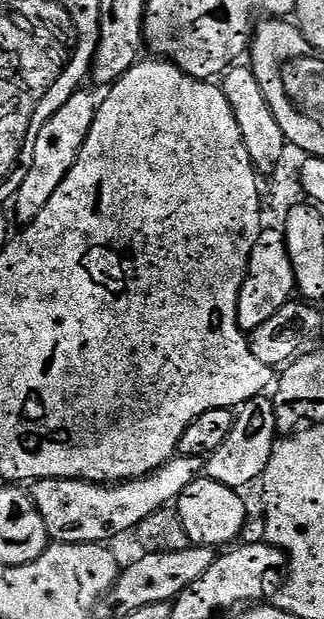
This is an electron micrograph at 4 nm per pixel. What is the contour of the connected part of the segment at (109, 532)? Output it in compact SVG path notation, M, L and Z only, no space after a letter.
M177 457L143 479L129 479L119 485L86 483L81 479L37 479L31 484L30 494L52 543L104 545L109 542L107 539L116 539L127 531L128 534L135 532L146 517L175 504L183 491L201 475L201 460Z

